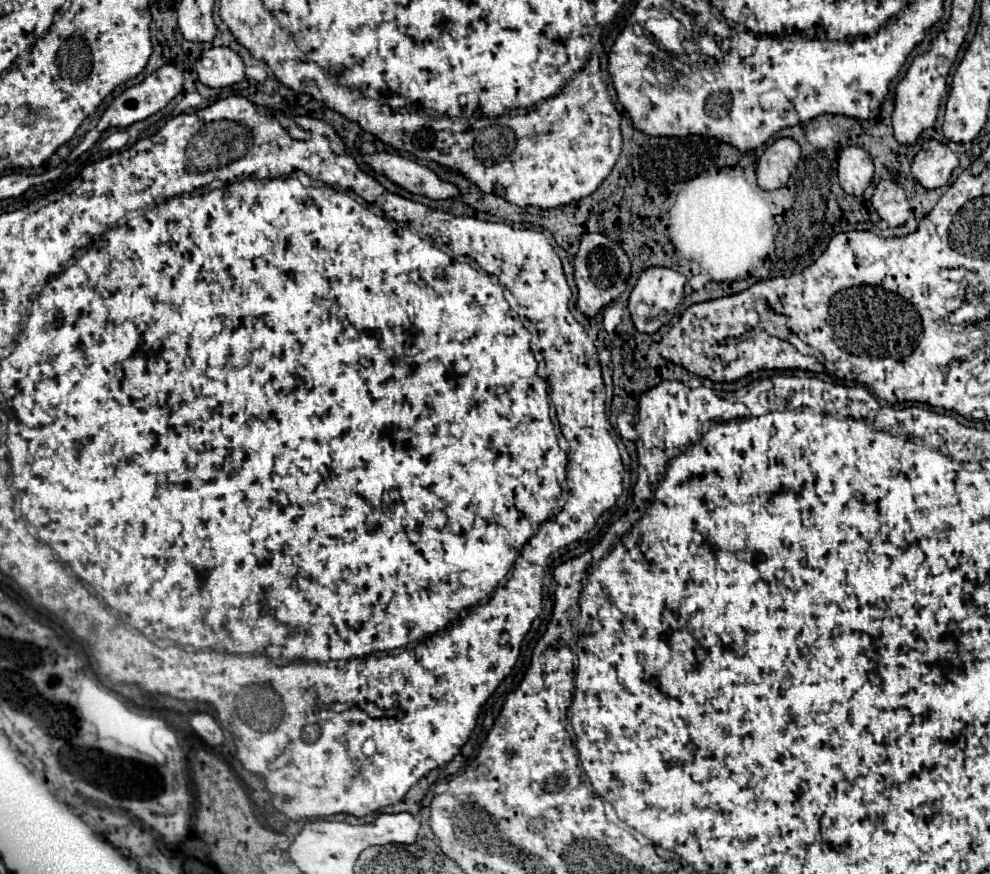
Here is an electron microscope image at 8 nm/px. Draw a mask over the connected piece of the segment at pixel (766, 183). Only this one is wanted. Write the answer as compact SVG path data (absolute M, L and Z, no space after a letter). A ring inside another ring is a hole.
M784 137L774 141L758 159L756 177L760 189L772 191L784 187L790 173L796 169L798 159L800 159L800 145L794 139Z

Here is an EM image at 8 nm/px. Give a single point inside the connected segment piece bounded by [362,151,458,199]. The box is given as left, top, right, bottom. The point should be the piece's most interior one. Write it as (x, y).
(415, 178)

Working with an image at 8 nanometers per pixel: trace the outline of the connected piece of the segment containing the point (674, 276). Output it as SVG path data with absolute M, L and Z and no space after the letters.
M650 267L640 275L640 279L628 299L628 311L640 333L656 333L662 325L666 325L674 317L676 307L682 301L684 283L686 283L686 279L680 273L666 269L666 267Z

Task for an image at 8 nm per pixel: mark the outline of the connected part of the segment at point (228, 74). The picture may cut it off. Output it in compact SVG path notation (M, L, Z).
M212 47L202 51L200 59L194 63L198 81L208 87L230 87L244 79L244 63L238 53L228 47Z

